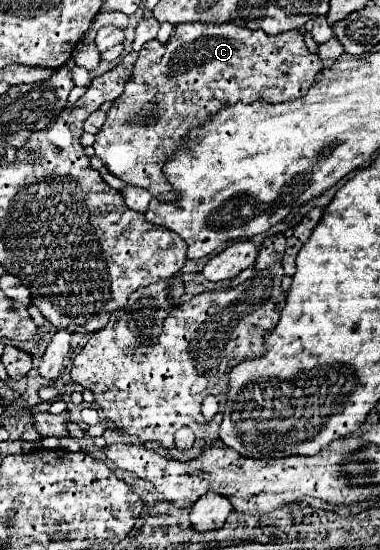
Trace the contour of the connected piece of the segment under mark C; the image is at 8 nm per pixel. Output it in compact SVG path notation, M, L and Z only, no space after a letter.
M236 24L174 26L174 32L166 44L150 40L142 46L132 70L132 80L128 80L122 96L116 98L112 102L112 108L106 112L106 122L96 134L92 148L104 162L104 166L120 180L142 186L150 194L160 196L160 200L172 200L174 192L168 188L168 182L162 176L162 166L174 152L174 148L180 146L180 140L188 134L190 128L208 122L220 108L236 104L238 100L248 104L258 98L268 102L286 102L300 98L316 80L320 68L320 58L306 48L304 36L298 30L270 36L262 30L248 30Z

